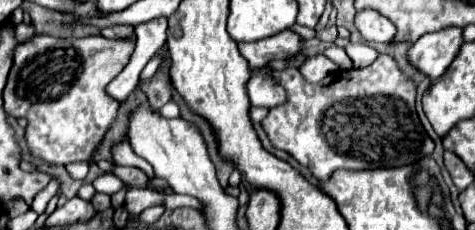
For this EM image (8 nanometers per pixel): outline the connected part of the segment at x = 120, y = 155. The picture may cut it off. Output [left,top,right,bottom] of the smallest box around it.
[111,140,155,182]

